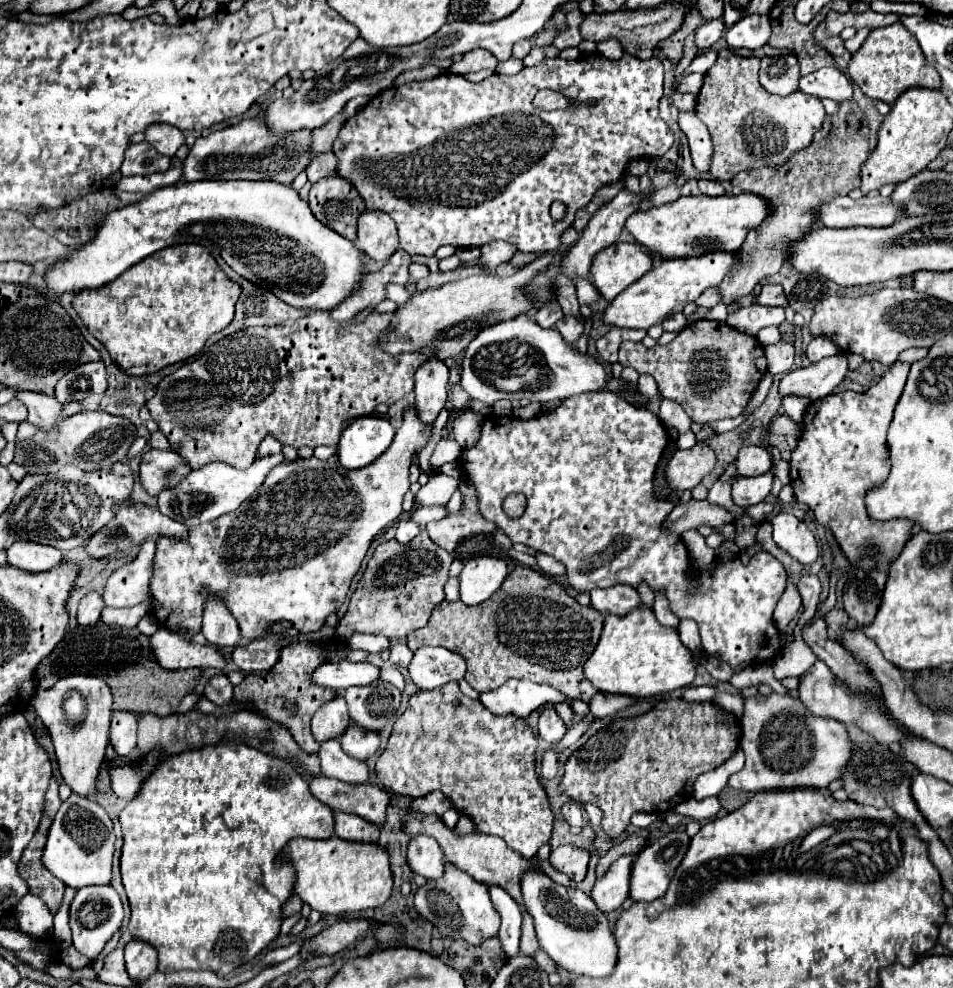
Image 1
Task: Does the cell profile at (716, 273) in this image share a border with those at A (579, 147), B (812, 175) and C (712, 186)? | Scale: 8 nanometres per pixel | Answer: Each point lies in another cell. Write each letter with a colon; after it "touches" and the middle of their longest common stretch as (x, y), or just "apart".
A: apart
B: touches (729, 269)
C: apart

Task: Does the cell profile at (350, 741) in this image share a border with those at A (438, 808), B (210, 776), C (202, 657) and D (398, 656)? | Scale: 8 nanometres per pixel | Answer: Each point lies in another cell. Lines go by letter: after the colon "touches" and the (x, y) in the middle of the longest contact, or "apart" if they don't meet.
A: apart
B: apart
C: apart
D: apart

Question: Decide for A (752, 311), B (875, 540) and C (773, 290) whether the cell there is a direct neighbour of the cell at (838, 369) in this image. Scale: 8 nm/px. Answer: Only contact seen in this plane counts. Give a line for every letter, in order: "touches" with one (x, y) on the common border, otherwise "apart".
A: apart
B: touches (822, 397)
C: apart

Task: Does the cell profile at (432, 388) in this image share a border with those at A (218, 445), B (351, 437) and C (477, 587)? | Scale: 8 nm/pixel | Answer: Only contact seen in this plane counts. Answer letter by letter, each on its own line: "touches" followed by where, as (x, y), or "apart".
A: touches (416, 371)
B: apart
C: apart

